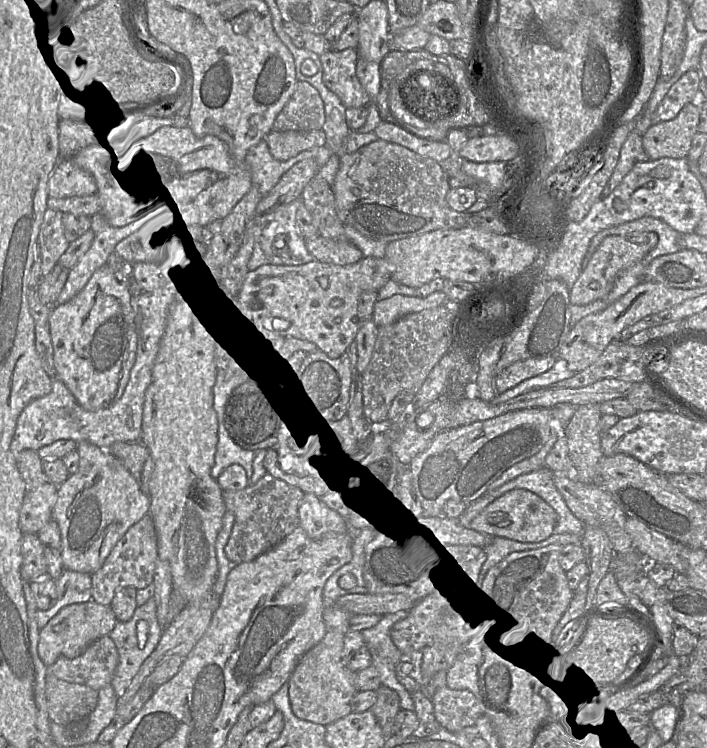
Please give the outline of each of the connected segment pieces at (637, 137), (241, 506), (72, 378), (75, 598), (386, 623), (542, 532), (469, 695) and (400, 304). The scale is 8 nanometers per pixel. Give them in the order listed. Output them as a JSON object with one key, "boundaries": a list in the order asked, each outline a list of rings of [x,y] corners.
{"boundaries":[[[[632,130],[621,147],[617,165],[603,188],[602,197],[608,196],[636,163],[649,160],[642,145],[641,134]]],[[[268,473],[242,490],[223,491],[226,509],[235,516],[232,532],[225,546],[228,559],[236,564],[250,562],[282,541],[299,526],[298,507],[304,494],[299,488]]],[[[105,264],[71,300],[52,307],[49,328],[56,376],[87,411],[118,401],[128,383],[137,349],[132,295]]],[[[64,569],[55,581],[57,587],[55,603],[49,609],[38,610],[36,613],[37,625],[40,630],[62,608],[71,604],[92,600],[92,580],[90,574]]],[[[407,611],[385,614],[376,625],[362,630],[361,634],[372,657],[371,665],[377,669],[382,685],[397,692],[401,709],[414,710],[411,693],[397,681],[395,667],[402,660],[402,654],[390,638],[391,627],[407,615]]],[[[514,489],[489,504],[472,520],[470,528],[490,536],[539,542],[553,534],[557,521],[555,510],[537,494],[526,489]]],[[[441,687],[431,701],[435,720],[450,732],[473,725],[484,714],[482,702],[469,690]]],[[[436,291],[426,297],[394,295],[388,299],[377,300],[373,321],[378,327],[390,325],[410,313],[435,308],[447,299],[443,291]]]]}

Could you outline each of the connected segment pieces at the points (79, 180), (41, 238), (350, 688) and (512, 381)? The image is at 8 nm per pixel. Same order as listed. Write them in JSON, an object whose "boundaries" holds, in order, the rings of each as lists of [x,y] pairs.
{"boundaries":[[[[60,160],[48,181],[49,198],[96,195],[97,186],[91,176],[70,160]]],[[[47,209],[40,226],[37,244],[40,248],[42,278],[51,272],[66,252],[69,242],[64,235],[63,213]]],[[[327,630],[323,639],[307,651],[288,680],[293,713],[300,719],[327,726],[350,714],[351,700],[357,694],[357,672],[348,669],[342,660],[344,635]]],[[[539,357],[517,361],[503,369],[496,378],[496,389],[499,394],[517,386],[522,381],[548,371],[558,357]]]]}

